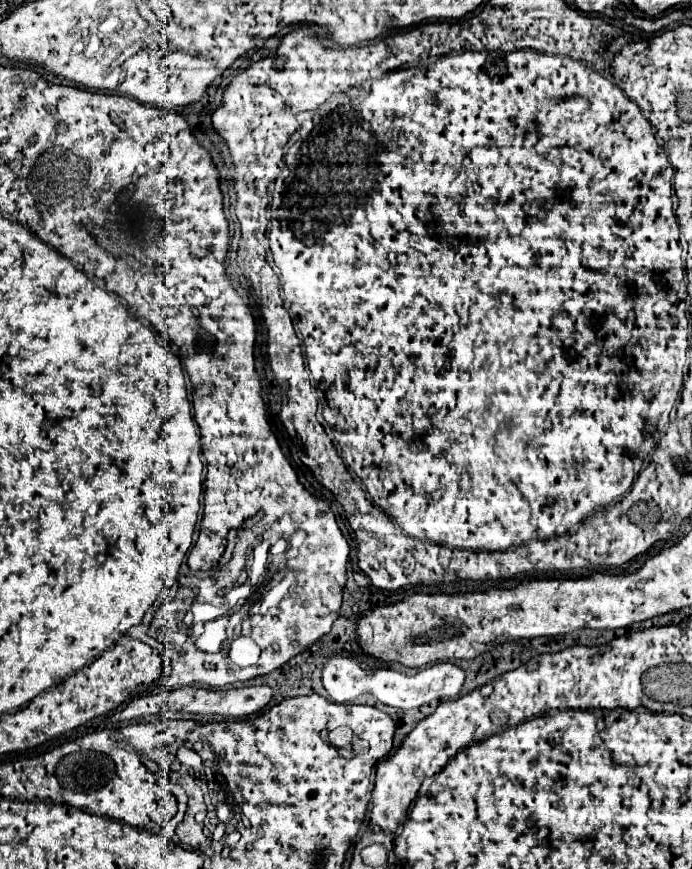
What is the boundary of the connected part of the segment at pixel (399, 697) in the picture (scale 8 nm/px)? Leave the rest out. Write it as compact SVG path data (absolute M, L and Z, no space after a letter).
M334 656L328 660L328 664L322 670L322 684L328 692L328 698L338 704L350 704L356 696L370 692L374 694L382 704L400 708L400 710L410 710L410 708L420 708L422 704L428 704L432 700L446 700L454 698L460 694L460 688L464 684L464 670L450 662L440 662L426 666L414 676L406 676L394 670L378 668L378 670L362 670L352 658L346 656Z

